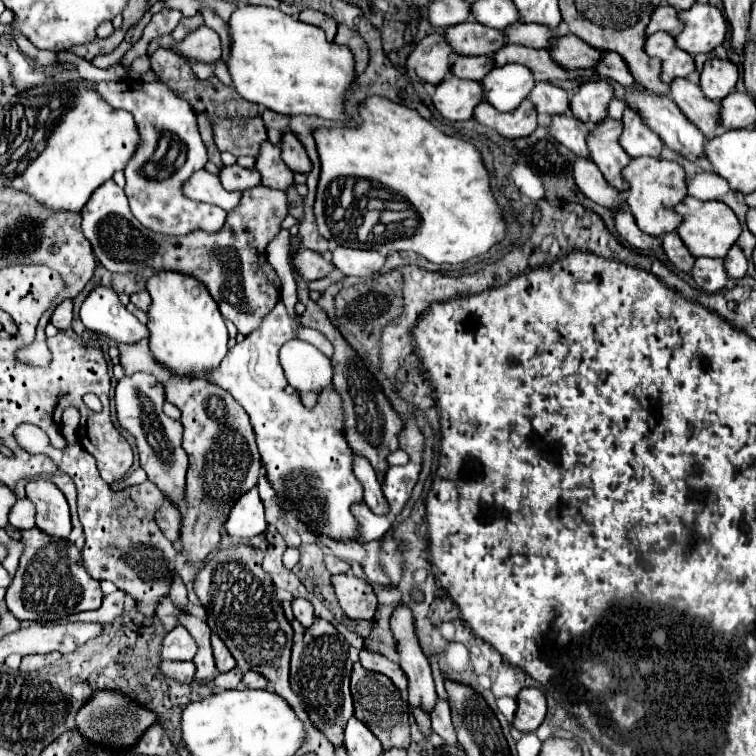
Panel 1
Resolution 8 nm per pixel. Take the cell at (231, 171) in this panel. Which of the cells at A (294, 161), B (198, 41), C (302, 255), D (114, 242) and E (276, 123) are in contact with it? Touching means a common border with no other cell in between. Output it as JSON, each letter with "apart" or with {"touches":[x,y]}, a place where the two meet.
{"A":"apart","B":"apart","C":"apart","D":{"touches":[252,188]},"E":"apart"}

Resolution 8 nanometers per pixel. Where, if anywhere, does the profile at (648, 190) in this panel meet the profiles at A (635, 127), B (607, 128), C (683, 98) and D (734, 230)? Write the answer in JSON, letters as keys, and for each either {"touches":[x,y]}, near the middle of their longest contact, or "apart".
{"A":{"touches":[644,156]},"B":{"touches":[623,176]},"C":"apart","D":{"touches":[679,213]}}

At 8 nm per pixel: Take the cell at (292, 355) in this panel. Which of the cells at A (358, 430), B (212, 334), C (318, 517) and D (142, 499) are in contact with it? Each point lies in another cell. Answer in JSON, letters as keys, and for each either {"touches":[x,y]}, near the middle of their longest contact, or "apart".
{"A":{"touches":[332,371]},"B":"apart","C":{"touches":[280,362]},"D":"apart"}

